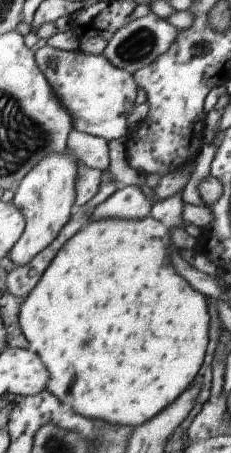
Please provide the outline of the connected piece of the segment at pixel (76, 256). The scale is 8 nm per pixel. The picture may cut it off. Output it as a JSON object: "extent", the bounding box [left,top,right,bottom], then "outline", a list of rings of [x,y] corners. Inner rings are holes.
{"extent":[19,215,211,428],"outline":[[[147,215],[143,220],[111,219],[89,222],[81,227],[68,241],[61,244],[59,251],[55,253],[55,257],[51,259],[47,269],[43,271],[33,289],[27,293],[27,297],[20,303],[19,329],[21,335],[27,341],[27,347],[35,352],[45,365],[45,371],[47,371],[45,390],[49,391],[57,401],[65,403],[69,412],[89,420],[105,421],[105,424],[113,426],[137,428],[137,425],[142,425],[149,421],[151,417],[156,417],[161,409],[165,409],[185,389],[188,389],[187,385],[197,375],[197,369],[199,369],[203,357],[209,357],[205,349],[207,350],[207,343],[209,343],[207,341],[207,329],[209,329],[207,313],[211,310],[208,307],[206,297],[201,293],[197,293],[195,289],[191,289],[181,277],[177,277],[177,273],[167,263],[169,246],[173,246],[173,244],[170,241],[167,228],[150,215]]]}

